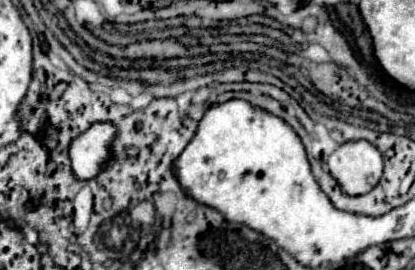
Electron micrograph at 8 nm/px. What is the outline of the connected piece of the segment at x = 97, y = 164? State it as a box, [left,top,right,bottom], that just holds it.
[70,121,118,181]

